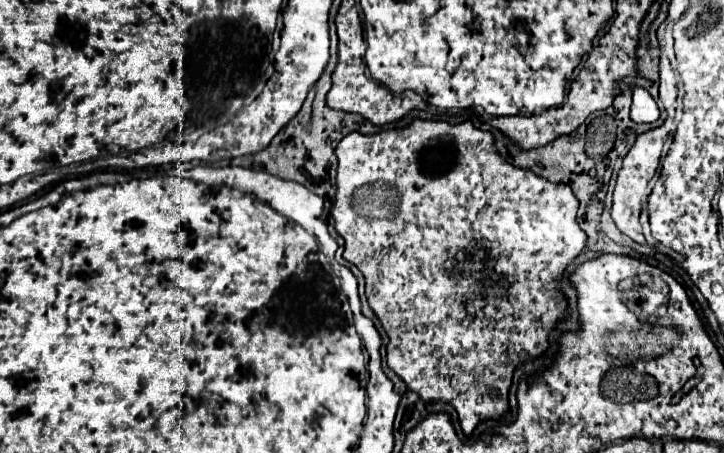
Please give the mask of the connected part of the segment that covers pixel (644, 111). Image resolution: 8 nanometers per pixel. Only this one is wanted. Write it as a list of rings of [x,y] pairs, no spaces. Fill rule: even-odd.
[[[633,88],[633,108],[631,108],[631,120],[633,122],[657,122],[661,116],[657,102],[651,98],[651,94],[643,88]]]

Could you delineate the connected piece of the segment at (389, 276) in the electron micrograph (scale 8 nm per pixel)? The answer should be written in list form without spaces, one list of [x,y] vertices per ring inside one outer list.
[[[417,118],[403,130],[385,130],[371,136],[353,132],[339,142],[337,158],[339,158],[337,200],[333,204],[331,214],[335,218],[337,232],[345,238],[343,258],[355,264],[363,272],[369,306],[373,308],[373,312],[377,314],[377,318],[381,320],[389,336],[387,364],[397,376],[405,380],[409,390],[421,396],[421,400],[451,402],[459,414],[463,432],[469,436],[479,422],[507,412],[509,408],[507,392],[511,386],[513,370],[521,364],[521,360],[541,356],[547,350],[547,334],[567,310],[565,298],[557,292],[557,278],[561,278],[565,268],[571,264],[571,260],[579,256],[587,240],[585,232],[577,226],[577,208],[579,208],[577,198],[573,198],[569,186],[545,182],[543,178],[537,178],[533,172],[519,170],[507,164],[497,154],[491,132],[477,130],[469,120],[451,126],[447,122]]]

